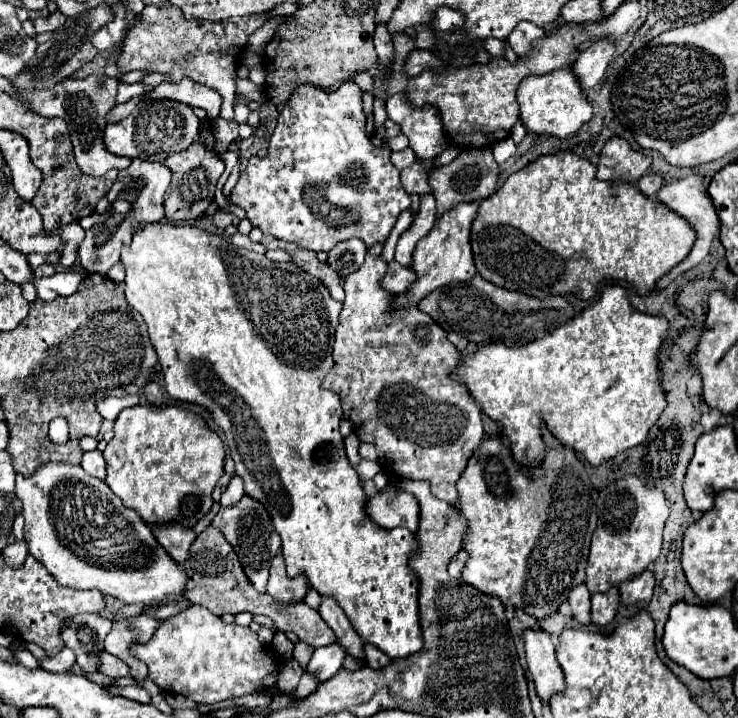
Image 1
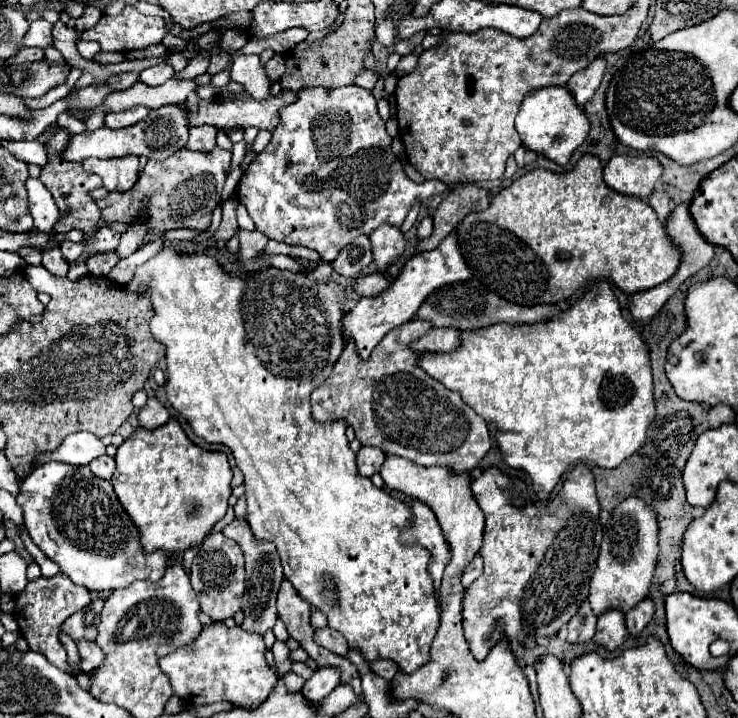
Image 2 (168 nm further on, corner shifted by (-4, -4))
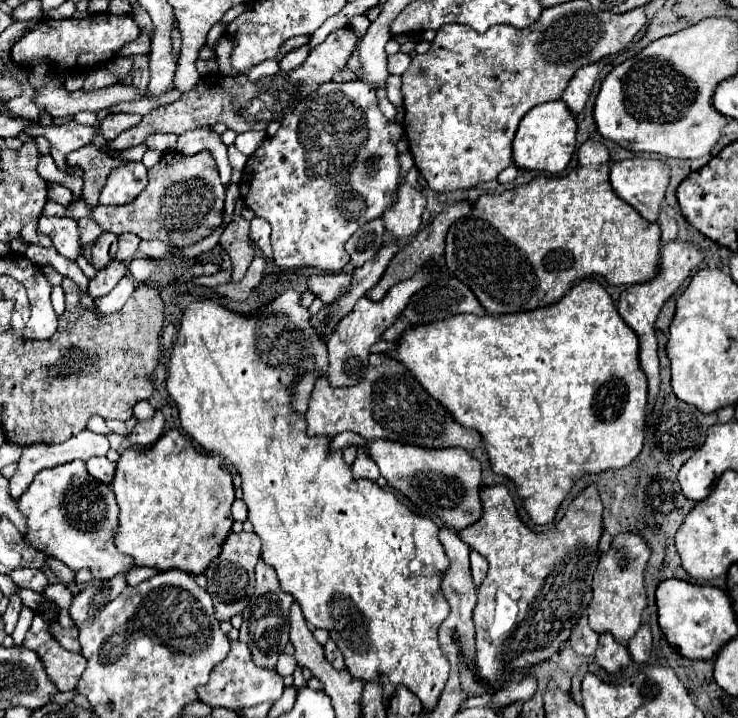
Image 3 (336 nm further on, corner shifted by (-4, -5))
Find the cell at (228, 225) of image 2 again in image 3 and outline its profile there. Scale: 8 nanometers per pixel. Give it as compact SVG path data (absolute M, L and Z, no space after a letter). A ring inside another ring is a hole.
M235 201L235 211L231 223L225 227L221 233L219 245L229 253L231 263L233 263L233 281L239 281L245 275L245 269L255 257L255 247L249 241L249 221L241 217L243 211L243 201Z

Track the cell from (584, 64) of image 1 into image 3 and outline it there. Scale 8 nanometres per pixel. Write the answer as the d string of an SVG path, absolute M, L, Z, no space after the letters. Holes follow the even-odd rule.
M593 63L593 65L585 65L581 67L573 79L569 81L565 93L563 93L563 101L567 103L567 107L573 111L573 113L581 113L583 107L585 107L585 101L599 77L599 69L601 65L599 63Z

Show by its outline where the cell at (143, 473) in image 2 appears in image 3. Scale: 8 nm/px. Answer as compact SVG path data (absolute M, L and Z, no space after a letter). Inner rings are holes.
M169 429L147 449L125 449L117 461L111 487L119 503L119 533L115 535L115 545L121 553L131 555L137 567L203 573L209 561L219 555L219 547L231 531L233 519L229 507L235 499L231 471L223 465L223 459L199 453L177 429Z

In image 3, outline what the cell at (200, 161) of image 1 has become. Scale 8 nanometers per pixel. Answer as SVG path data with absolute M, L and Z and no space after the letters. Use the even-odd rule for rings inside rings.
M201 151L197 155L171 155L169 159L163 159L161 163L157 163L155 167L149 169L149 183L147 187L137 195L137 199L133 199L127 205L95 205L91 207L89 203L85 203L83 199L73 201L69 205L59 205L53 201L45 203L43 215L55 215L55 217L71 217L75 221L89 217L93 219L97 225L103 227L103 231L113 231L115 235L121 233L133 233L145 241L169 241L173 247L189 247L201 239L205 239L207 235L211 235L223 221L223 201L225 201L225 189L223 183L219 179L219 171L215 165L215 159L211 157L209 151Z

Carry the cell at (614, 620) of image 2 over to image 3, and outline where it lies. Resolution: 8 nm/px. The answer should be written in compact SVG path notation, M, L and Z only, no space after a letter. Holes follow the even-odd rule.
M605 633L605 635L599 635L595 661L609 673L617 673L631 661L631 657L623 643L617 643L617 639L613 639L613 635Z

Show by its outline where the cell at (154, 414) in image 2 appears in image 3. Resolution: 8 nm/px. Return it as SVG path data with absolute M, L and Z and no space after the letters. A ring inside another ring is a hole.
M155 409L155 415L151 419L137 421L133 431L129 433L129 441L139 447L149 447L161 437L163 427L165 427L165 417L163 417L161 409Z

